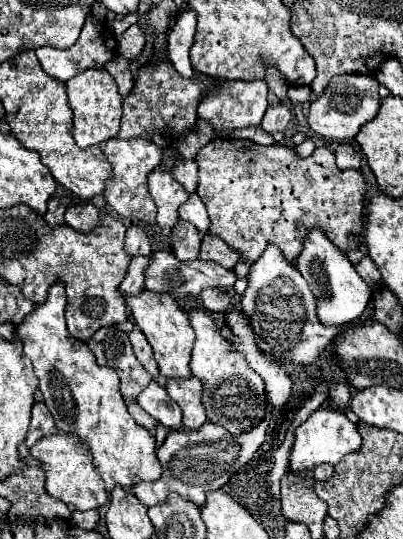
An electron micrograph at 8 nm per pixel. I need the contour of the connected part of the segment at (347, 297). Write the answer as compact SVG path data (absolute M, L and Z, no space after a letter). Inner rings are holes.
M313 229L305 241L303 241L303 251L297 259L297 269L309 283L315 299L317 299L317 315L323 325L347 325L363 317L369 299L371 299L371 289L369 285L359 277L351 261L343 251L339 251L323 231Z

